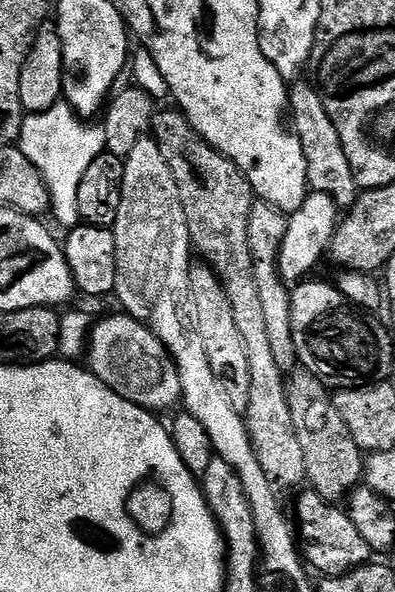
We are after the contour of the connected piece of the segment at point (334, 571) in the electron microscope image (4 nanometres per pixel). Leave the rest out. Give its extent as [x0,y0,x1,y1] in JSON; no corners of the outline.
[294,489,372,576]

